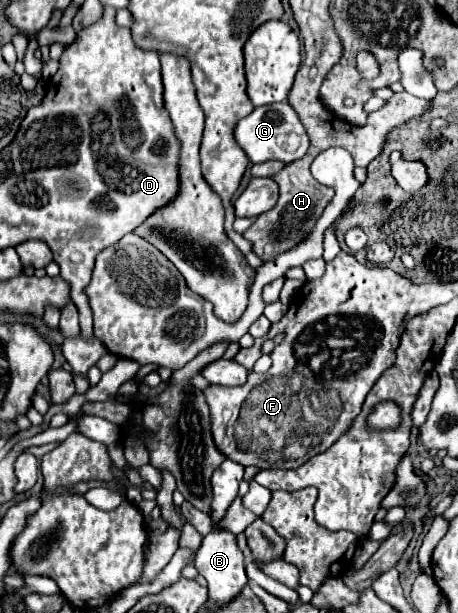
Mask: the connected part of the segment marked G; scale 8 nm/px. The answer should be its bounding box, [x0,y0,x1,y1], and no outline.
[234,101,310,163]

